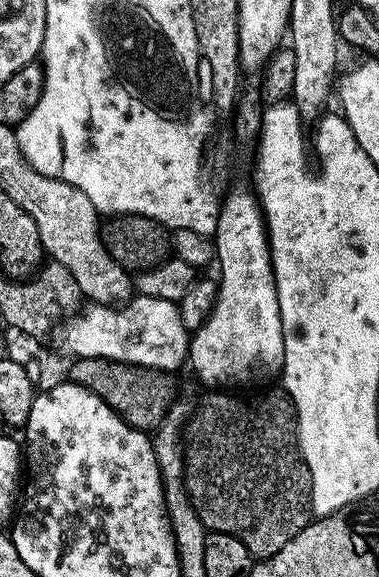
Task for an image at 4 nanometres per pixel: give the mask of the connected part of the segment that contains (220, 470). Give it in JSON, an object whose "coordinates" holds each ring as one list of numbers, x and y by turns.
{"coordinates":[[285,390,266,391,263,395,250,395,245,399,242,393,210,393,199,407,193,408,192,414,184,427,184,446,182,449,182,482,186,488,186,498,207,531,219,531,236,537,236,541,244,541,248,553,255,559,267,559,272,553,280,553,300,529,304,529,308,516,312,511,312,492,310,489,310,467,303,452,298,450,298,416,294,414,294,402]]}

